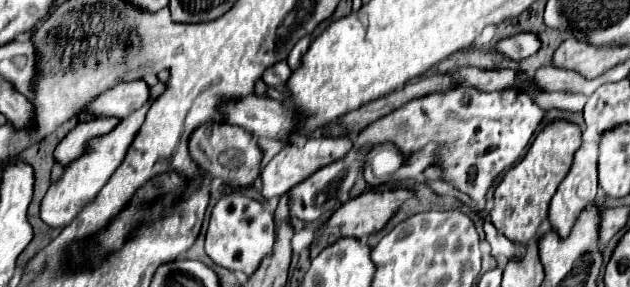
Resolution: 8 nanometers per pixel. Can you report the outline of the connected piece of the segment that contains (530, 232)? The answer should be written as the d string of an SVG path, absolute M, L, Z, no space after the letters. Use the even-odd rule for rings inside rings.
M559 121L547 125L533 141L525 157L517 163L517 167L511 167L501 183L495 189L495 205L489 213L491 223L503 231L503 235L517 243L517 245L527 245L537 237L539 227L547 221L549 213L549 201L555 195L559 183L565 179L571 163L573 163L573 153L577 151L581 143L581 129L573 123Z

